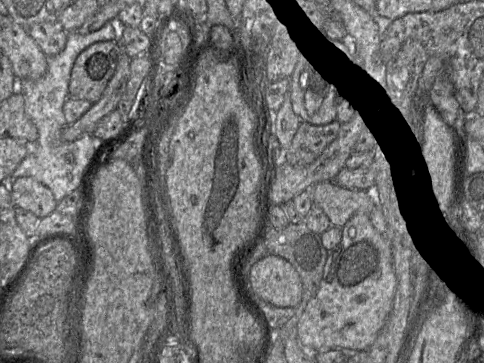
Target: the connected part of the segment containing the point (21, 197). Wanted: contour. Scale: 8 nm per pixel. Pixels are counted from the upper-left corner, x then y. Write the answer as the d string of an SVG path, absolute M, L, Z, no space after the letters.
M19 177L11 183L11 198L15 207L44 218L56 210L52 191L33 177Z

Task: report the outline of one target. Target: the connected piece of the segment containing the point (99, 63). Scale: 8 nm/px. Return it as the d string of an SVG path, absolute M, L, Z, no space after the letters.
M99 41L76 58L68 86L69 96L94 104L101 98L113 76L122 46L118 41Z

